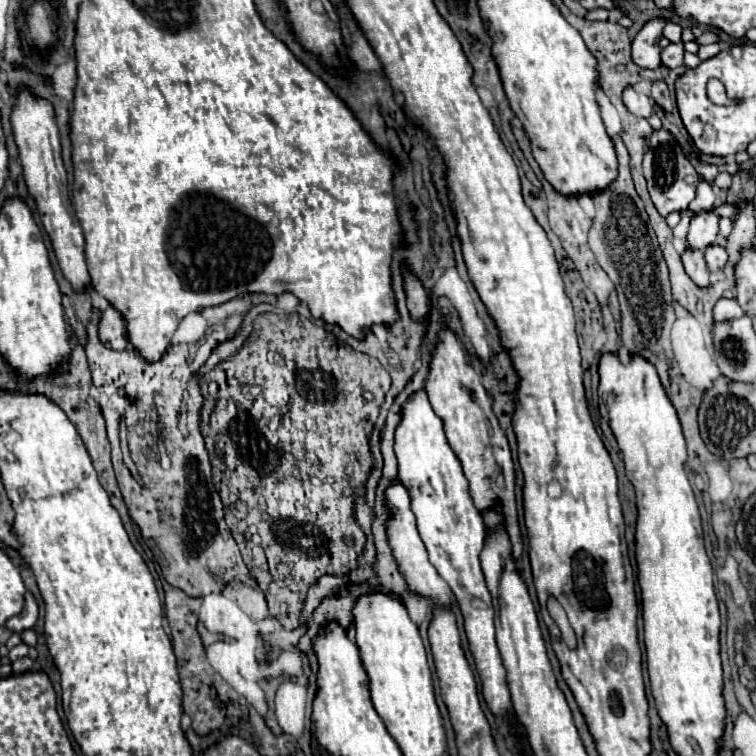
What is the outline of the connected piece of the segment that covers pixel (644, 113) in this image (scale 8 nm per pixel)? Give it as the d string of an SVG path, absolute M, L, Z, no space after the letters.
M626 88L624 90L624 104L636 116L642 116L642 118L650 118L652 116L650 98L646 94L638 94L634 88Z

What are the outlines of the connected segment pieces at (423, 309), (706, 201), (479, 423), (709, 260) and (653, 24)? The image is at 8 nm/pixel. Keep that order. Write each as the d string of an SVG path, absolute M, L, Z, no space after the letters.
M406 274L404 276L404 288L406 288L406 298L408 298L408 308L414 320L424 320L424 316L428 314L430 306L428 306L428 296L426 290L422 288L420 280L416 280L414 276Z
M700 180L698 188L696 188L696 198L690 202L690 210L696 214L696 212L702 212L702 210L708 210L714 206L714 192L712 192L712 184L706 182L706 180Z
M448 330L440 334L440 342L434 350L426 394L434 412L440 416L440 420L444 420L446 440L464 468L464 476L470 484L470 496L476 510L484 512L484 508L488 508L492 500L500 500L500 504L504 504L504 520L508 520L504 528L508 528L508 536L512 536L512 552L516 552L516 560L520 560L522 538L516 516L516 474L508 440L498 426L498 420L492 412L492 400L484 390L476 368L472 366L462 344Z
M712 244L712 248L706 248L706 250L704 250L704 256L706 256L706 264L708 264L710 270L720 270L720 268L724 268L724 264L726 264L726 260L728 260L726 250L724 250L722 246L718 246L718 244Z
M652 18L644 24L644 28L632 40L632 60L642 68L658 68L660 66L660 38L668 18Z

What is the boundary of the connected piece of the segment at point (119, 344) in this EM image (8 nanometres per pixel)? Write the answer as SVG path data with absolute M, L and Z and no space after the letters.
M112 306L102 312L102 320L100 320L100 340L102 340L104 346L108 346L112 350L126 350L130 346L128 330L126 330L126 320Z

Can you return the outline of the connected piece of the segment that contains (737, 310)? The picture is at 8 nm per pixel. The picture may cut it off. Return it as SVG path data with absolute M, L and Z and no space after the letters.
M720 298L714 306L714 318L716 320L732 320L732 318L740 318L746 312L740 308L736 298Z

